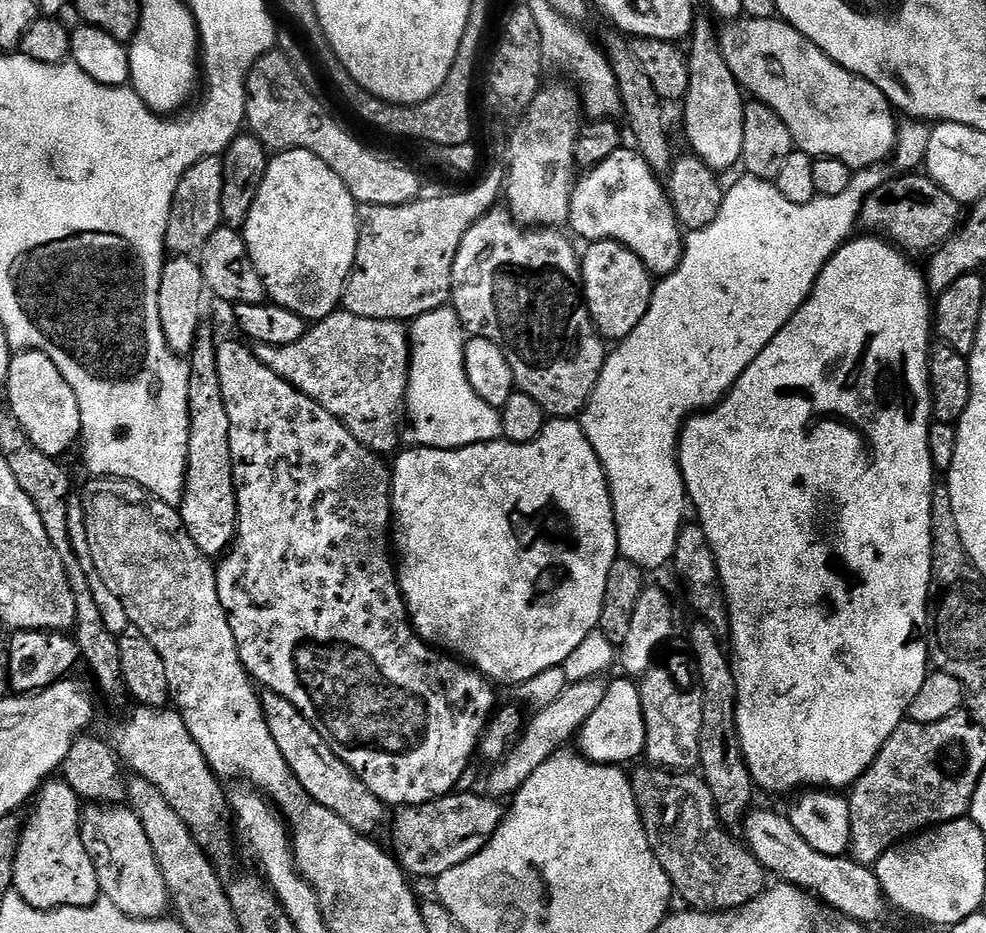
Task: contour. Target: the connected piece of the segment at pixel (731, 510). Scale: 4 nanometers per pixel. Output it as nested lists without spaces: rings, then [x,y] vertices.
[[[876,234],[857,235],[849,239],[826,262],[826,266],[818,274],[816,286],[808,296],[808,301],[796,311],[794,318],[774,334],[774,338],[750,362],[749,368],[738,378],[738,382],[728,391],[715,408],[701,411],[688,417],[680,430],[678,455],[680,457],[680,473],[684,475],[684,486],[688,489],[691,507],[696,507],[698,523],[703,528],[710,546],[714,550],[714,558],[718,562],[720,584],[724,587],[724,597],[728,603],[728,626],[730,629],[730,659],[734,682],[738,686],[738,734],[748,769],[752,775],[752,783],[757,789],[765,788],[768,792],[788,792],[791,788],[803,789],[805,786],[819,786],[824,790],[844,790],[855,784],[856,779],[874,762],[882,746],[894,734],[898,725],[905,723],[910,702],[914,702],[914,694],[918,694],[922,682],[930,671],[930,589],[932,587],[932,489],[934,487],[934,469],[930,458],[930,426],[934,422],[932,414],[932,387],[928,381],[928,353],[934,340],[934,308],[930,303],[929,286],[925,273],[911,264],[909,257],[900,248]]]

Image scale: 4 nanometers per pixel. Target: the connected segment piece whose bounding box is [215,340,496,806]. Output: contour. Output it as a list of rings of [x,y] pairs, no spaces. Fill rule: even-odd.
[[[228,340],[225,344],[220,342],[215,345],[218,358],[218,382],[222,382],[222,402],[226,402],[226,418],[230,418],[230,458],[232,459],[232,477],[236,487],[236,505],[238,506],[236,538],[232,541],[232,547],[224,553],[222,559],[216,564],[216,581],[218,582],[218,598],[222,602],[222,610],[226,610],[228,615],[230,630],[234,630],[234,642],[238,642],[238,654],[242,658],[244,669],[247,670],[248,675],[252,677],[257,685],[263,686],[265,684],[263,687],[267,691],[278,694],[290,701],[294,706],[298,706],[298,710],[311,722],[314,730],[318,730],[318,734],[322,734],[322,738],[326,738],[330,750],[334,750],[334,754],[338,754],[338,758],[342,758],[342,762],[346,762],[346,766],[350,766],[350,770],[354,770],[354,774],[358,774],[358,778],[362,778],[362,782],[366,782],[368,789],[385,806],[392,806],[392,804],[396,804],[395,806],[425,804],[431,800],[437,800],[439,796],[447,796],[449,792],[459,785],[456,783],[463,778],[464,771],[467,770],[468,763],[472,760],[472,755],[474,757],[477,755],[484,730],[488,727],[494,715],[492,703],[495,702],[496,696],[492,693],[493,685],[488,677],[483,676],[481,672],[476,671],[475,668],[467,663],[437,650],[433,645],[424,643],[416,635],[409,621],[408,607],[404,604],[404,595],[400,593],[398,568],[394,563],[393,553],[390,551],[392,473],[389,465],[381,457],[377,456],[376,453],[371,452],[366,446],[362,446],[362,442],[358,442],[358,438],[354,438],[354,434],[350,434],[350,430],[346,430],[346,426],[342,426],[342,422],[338,422],[338,418],[334,418],[334,414],[330,414],[330,410],[322,410],[322,406],[318,406],[318,402],[311,400],[310,397],[302,394],[294,386],[290,386],[290,382],[278,378],[278,374],[274,374],[274,370],[270,370],[265,364],[258,362],[255,351],[247,343],[244,344],[239,344],[236,340]]]

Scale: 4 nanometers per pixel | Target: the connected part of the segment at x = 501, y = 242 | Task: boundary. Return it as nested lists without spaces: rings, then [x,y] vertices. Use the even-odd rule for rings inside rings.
[[[497,206],[491,212],[487,212],[481,220],[474,222],[474,226],[470,226],[470,230],[466,230],[466,238],[462,238],[462,246],[454,258],[454,266],[452,267],[452,298],[450,304],[451,307],[455,308],[460,323],[464,325],[465,333],[469,337],[486,338],[497,344],[502,350],[502,354],[506,354],[506,362],[510,362],[510,370],[516,379],[517,389],[530,398],[534,398],[534,402],[538,402],[538,406],[542,406],[544,413],[552,418],[576,418],[583,413],[592,396],[594,386],[602,374],[606,355],[606,341],[594,326],[588,309],[584,306],[584,286],[582,284],[582,270],[580,269],[581,253],[578,248],[576,252],[575,246],[563,236],[564,234],[563,231],[547,226],[525,226],[523,223],[517,222],[511,212]]]

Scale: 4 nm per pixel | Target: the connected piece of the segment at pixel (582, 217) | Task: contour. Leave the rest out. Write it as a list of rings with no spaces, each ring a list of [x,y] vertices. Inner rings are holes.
[[[628,146],[620,147],[616,153],[610,154],[598,165],[587,169],[575,181],[568,224],[584,239],[584,242],[617,240],[622,246],[634,250],[634,254],[642,258],[648,271],[656,278],[669,276],[680,265],[684,253],[686,236],[676,221],[676,211],[672,199],[668,197],[667,187],[662,183],[661,177],[657,176],[654,170],[650,170],[646,158],[642,158],[639,152]]]

